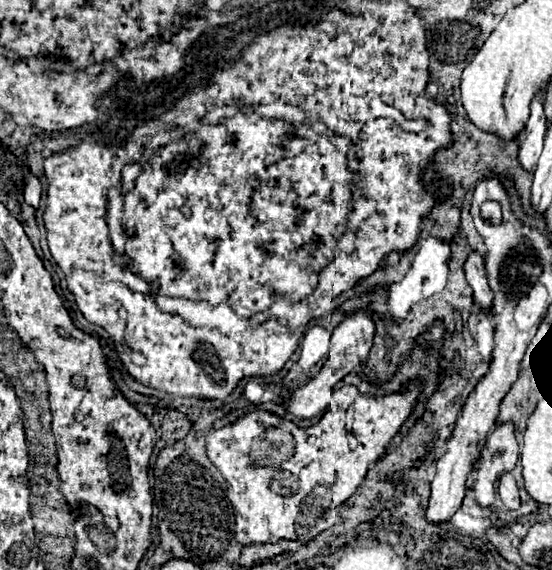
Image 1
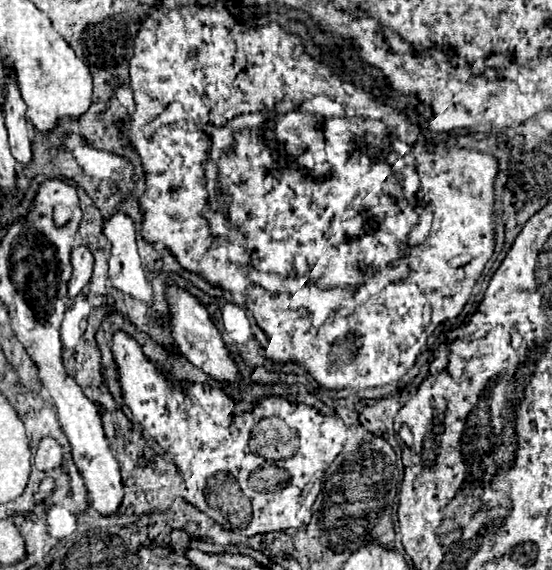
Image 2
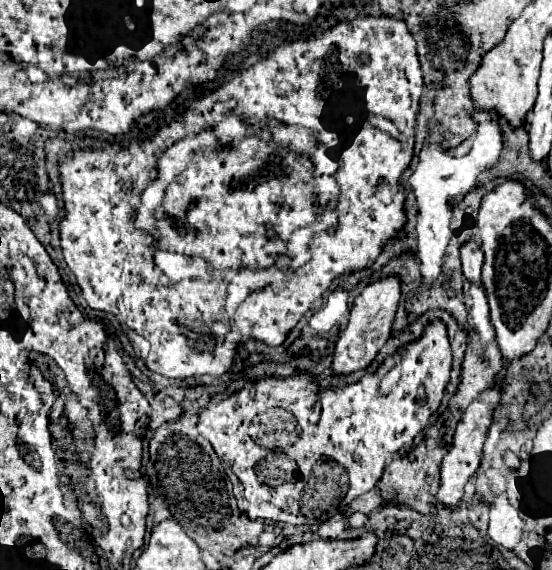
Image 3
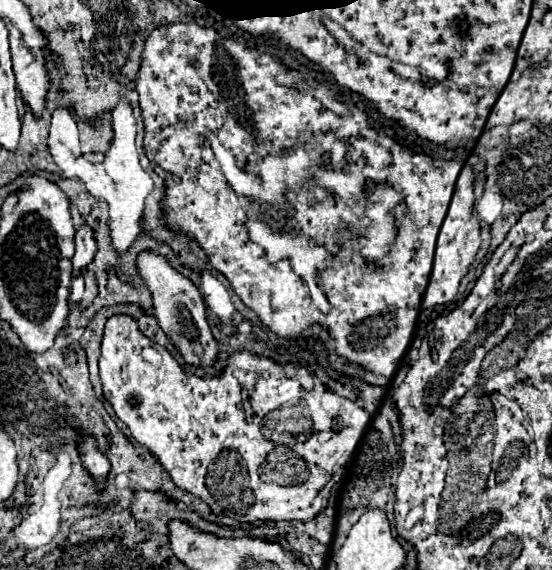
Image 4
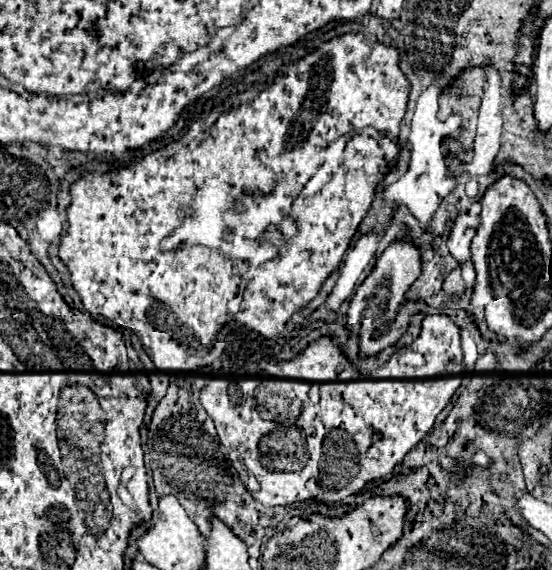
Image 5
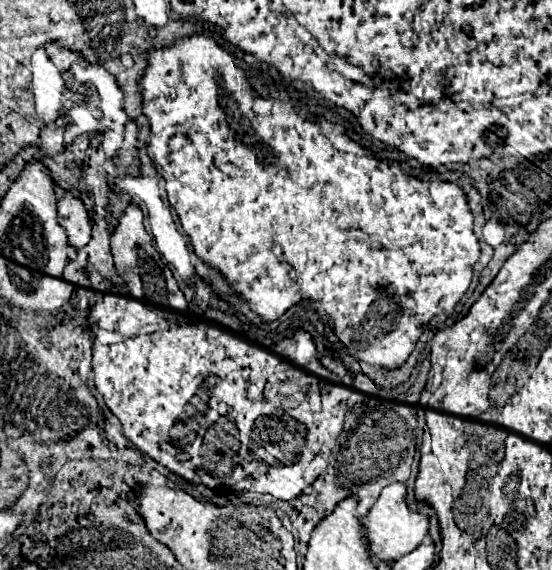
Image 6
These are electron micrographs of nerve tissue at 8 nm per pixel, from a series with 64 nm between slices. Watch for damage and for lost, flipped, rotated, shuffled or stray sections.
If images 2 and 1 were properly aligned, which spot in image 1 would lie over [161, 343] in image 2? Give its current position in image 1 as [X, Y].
[394, 341]

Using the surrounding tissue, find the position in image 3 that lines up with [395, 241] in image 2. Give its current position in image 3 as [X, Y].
[152, 235]

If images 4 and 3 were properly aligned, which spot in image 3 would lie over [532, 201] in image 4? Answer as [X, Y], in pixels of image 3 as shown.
[12, 203]

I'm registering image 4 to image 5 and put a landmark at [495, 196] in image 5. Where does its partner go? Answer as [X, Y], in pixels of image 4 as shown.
[51, 192]

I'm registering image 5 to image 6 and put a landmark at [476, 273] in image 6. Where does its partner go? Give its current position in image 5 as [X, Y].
[67, 271]

